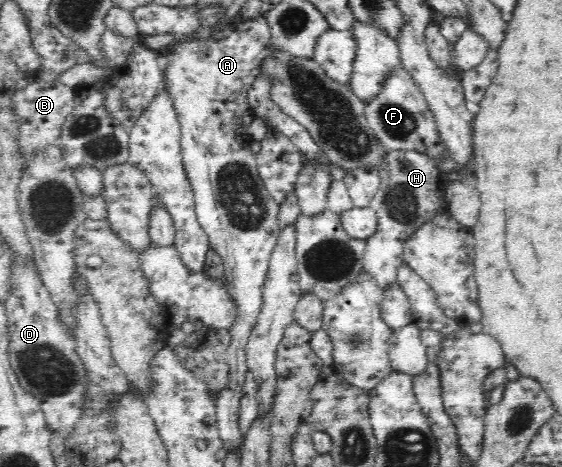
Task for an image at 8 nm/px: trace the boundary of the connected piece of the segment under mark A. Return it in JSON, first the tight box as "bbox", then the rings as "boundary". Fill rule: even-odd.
{"bbox":[161,16,280,451],"boundary":[[[264,16],[236,20],[219,29],[208,41],[182,40],[174,43],[174,48],[166,51],[161,57],[167,92],[174,102],[181,132],[181,153],[183,165],[191,183],[195,198],[195,211],[198,222],[208,235],[210,246],[220,255],[225,268],[225,282],[230,298],[234,301],[238,320],[232,328],[227,329],[231,341],[226,348],[225,359],[229,364],[229,385],[219,392],[215,400],[217,425],[224,449],[240,451],[245,436],[239,427],[242,387],[246,373],[249,371],[246,360],[246,344],[252,329],[257,324],[259,312],[263,305],[263,286],[269,269],[269,260],[280,236],[279,204],[272,202],[264,182],[258,173],[258,165],[247,129],[255,120],[255,113],[250,107],[247,92],[250,86],[262,74],[262,60],[273,51],[271,32]]]}

